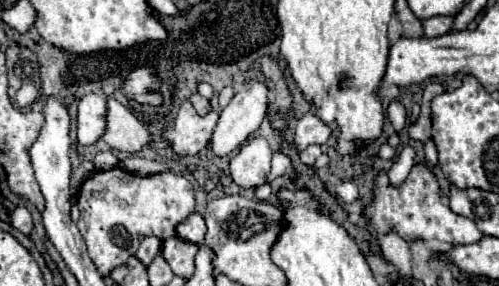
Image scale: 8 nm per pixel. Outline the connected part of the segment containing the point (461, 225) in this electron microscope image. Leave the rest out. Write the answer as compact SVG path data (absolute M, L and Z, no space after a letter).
M420 162L412 166L408 178L400 186L392 186L386 172L378 172L374 176L374 188L372 188L372 202L362 208L364 218L370 222L370 226L378 234L396 232L404 240L442 240L442 242L454 242L454 244L474 244L482 238L482 232L474 226L472 220L454 214L446 204L442 204L442 194L436 176L432 170Z

